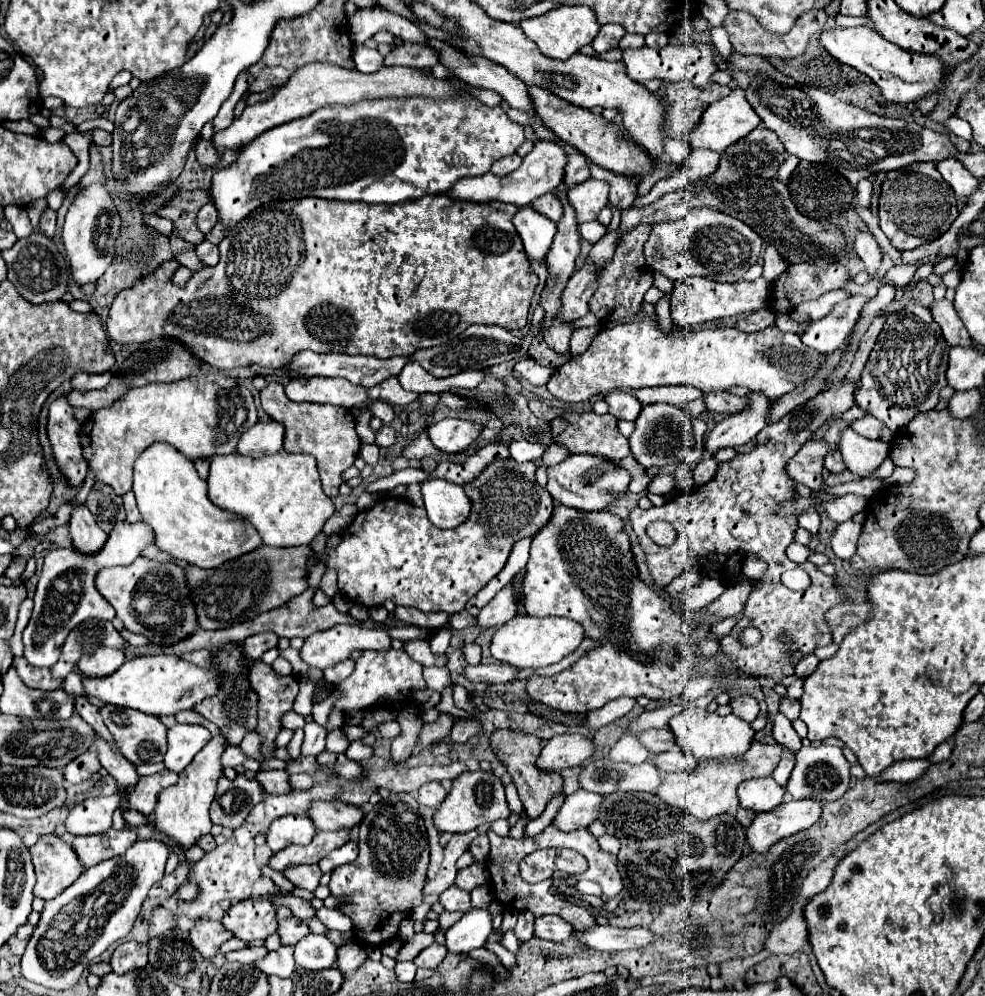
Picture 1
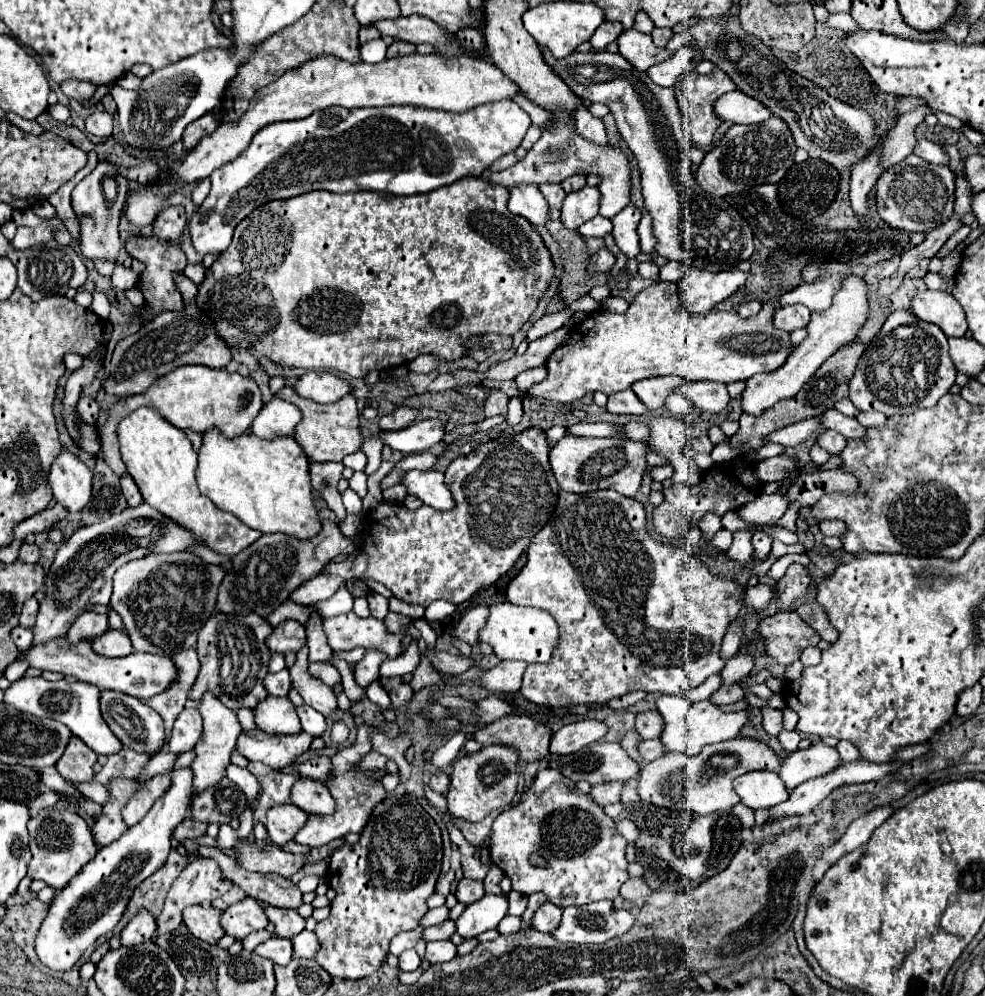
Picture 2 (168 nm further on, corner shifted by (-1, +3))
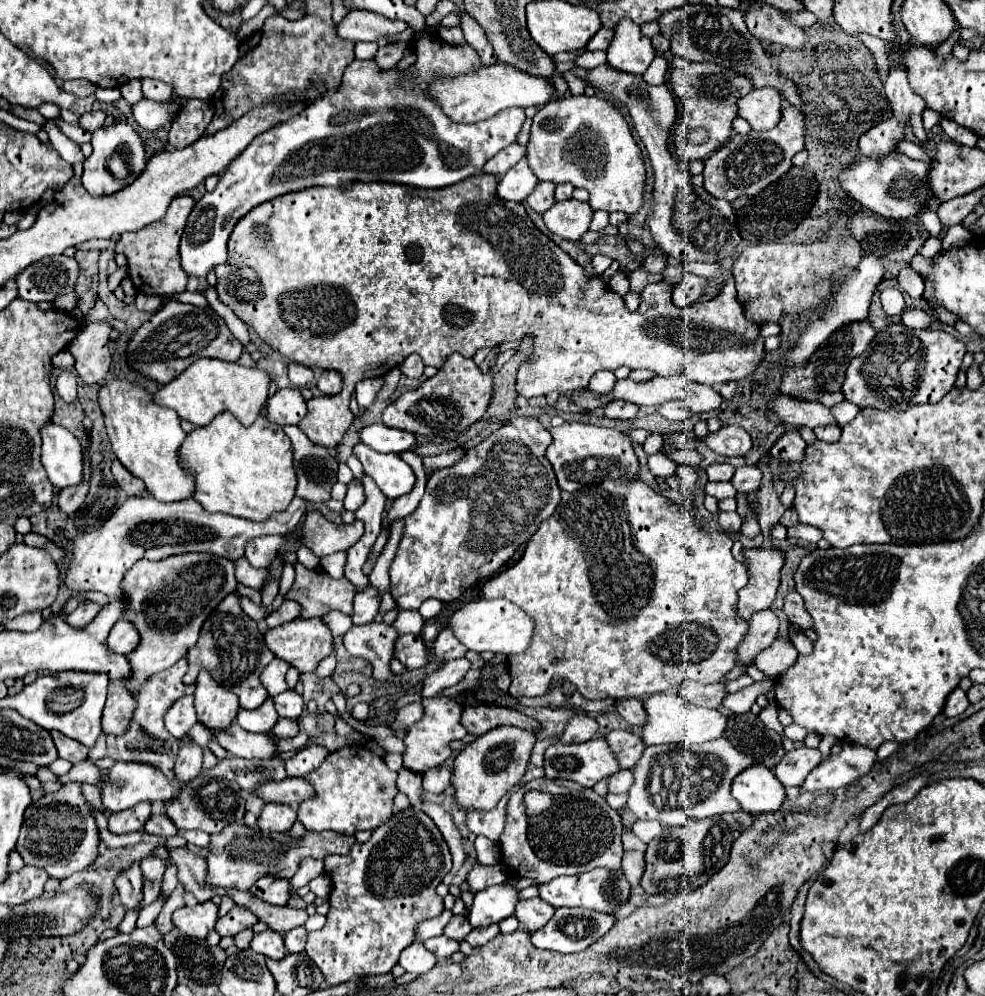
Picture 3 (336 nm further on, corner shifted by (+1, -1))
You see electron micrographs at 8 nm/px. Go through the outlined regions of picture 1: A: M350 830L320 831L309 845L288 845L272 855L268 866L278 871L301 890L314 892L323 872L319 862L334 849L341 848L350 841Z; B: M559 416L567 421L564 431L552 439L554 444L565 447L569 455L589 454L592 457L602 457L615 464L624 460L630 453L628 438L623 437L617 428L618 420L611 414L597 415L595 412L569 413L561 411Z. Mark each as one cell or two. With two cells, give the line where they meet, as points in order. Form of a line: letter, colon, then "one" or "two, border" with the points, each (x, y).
A: two, border (317, 864), (294, 864), (284, 874)
B: one

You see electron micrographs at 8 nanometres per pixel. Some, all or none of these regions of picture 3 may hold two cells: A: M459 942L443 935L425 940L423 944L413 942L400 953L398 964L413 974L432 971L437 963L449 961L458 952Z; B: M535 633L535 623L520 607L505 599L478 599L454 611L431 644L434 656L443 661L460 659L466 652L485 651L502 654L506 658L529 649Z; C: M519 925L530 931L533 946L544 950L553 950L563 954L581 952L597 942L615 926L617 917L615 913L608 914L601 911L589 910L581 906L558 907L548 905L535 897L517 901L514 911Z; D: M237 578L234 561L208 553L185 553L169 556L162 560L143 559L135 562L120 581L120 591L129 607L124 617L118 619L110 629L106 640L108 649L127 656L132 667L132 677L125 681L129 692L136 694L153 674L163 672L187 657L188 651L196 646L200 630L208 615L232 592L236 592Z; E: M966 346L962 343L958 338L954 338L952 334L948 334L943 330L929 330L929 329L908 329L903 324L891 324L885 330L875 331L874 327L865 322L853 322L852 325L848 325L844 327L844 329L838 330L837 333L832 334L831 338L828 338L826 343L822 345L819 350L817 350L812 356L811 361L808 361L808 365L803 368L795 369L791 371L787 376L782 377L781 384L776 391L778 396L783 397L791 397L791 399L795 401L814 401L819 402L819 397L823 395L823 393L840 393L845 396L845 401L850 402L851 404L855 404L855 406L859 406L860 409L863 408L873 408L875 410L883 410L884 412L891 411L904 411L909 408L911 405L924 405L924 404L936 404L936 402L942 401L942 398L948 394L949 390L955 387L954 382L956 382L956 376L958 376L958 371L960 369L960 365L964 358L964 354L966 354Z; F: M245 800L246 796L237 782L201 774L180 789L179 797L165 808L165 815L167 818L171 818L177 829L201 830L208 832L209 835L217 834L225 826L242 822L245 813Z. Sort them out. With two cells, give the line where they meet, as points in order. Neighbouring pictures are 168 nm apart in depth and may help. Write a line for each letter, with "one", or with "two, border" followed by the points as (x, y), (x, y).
A: two, border (422, 945), (432, 953), (441, 960)
B: two, border (445, 625), (450, 628), (455, 637), (468, 650)
C: two, border (556, 908), (548, 921), (531, 933)
D: two, border (124, 616), (139, 635), (137, 645), (126, 655)
E: two, border (876, 331), (867, 348), (849, 362), (841, 386), (842, 390)
F: one

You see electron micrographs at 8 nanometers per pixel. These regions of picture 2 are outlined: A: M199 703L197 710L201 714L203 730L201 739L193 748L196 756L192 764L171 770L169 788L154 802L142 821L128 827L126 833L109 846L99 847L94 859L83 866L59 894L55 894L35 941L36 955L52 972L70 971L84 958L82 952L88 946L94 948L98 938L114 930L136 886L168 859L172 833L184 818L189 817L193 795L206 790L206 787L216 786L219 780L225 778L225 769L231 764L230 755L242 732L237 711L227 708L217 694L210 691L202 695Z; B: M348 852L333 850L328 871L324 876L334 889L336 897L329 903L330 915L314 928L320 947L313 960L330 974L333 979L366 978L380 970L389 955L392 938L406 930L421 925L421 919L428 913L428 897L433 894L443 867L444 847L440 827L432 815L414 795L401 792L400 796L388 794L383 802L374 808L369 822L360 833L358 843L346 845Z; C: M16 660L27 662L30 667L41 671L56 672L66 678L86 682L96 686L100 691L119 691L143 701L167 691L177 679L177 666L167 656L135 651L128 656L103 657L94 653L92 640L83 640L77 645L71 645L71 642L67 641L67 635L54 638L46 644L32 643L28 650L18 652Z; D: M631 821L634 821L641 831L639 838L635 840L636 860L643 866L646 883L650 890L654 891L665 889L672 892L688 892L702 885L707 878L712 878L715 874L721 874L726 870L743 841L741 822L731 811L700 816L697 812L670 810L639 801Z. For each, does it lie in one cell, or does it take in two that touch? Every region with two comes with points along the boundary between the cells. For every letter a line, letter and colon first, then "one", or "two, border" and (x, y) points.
A: two, border (190, 765), (189, 768), (193, 774), (192, 791), (194, 793)
B: one
C: one
D: one

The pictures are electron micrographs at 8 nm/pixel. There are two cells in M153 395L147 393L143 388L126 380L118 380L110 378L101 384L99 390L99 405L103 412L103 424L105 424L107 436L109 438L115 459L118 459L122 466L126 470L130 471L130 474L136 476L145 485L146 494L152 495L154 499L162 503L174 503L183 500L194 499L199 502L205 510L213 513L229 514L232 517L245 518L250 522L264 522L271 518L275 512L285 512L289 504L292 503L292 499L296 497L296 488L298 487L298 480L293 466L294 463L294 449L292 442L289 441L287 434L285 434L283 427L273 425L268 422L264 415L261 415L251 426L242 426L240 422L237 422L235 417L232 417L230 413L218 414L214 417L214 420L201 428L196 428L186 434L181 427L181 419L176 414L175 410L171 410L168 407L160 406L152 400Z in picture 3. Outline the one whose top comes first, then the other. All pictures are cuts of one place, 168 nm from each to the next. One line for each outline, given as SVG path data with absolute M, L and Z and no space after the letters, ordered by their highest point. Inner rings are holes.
M110 378L101 384L99 390L99 405L103 412L103 424L105 424L115 459L118 459L130 474L136 476L145 485L146 494L162 503L174 503L193 499L196 478L183 463L180 457L180 448L186 438L186 432L182 430L181 419L175 410L160 406L152 400L153 395L143 388L126 380Z
M230 413L218 414L214 420L186 435L180 457L187 469L195 474L196 484L193 499L205 510L213 513L229 514L232 517L245 518L250 522L264 522L275 512L285 512L292 499L296 497L298 480L293 466L294 449L283 427L268 422L261 415L251 426L242 426Z

